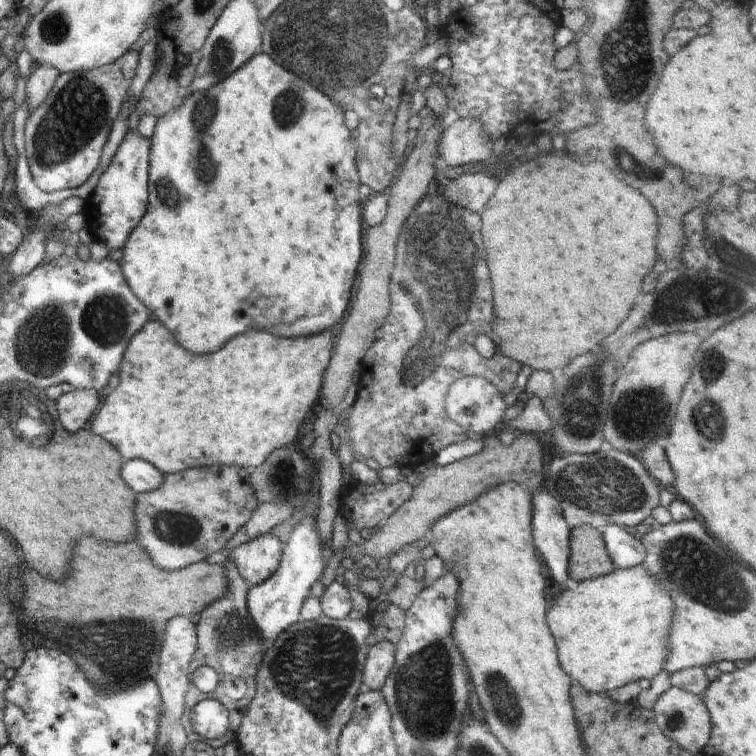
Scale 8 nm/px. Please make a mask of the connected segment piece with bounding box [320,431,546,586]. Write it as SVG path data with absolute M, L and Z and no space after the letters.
M490 432L482 438L483 449L472 456L461 458L449 465L436 465L432 460L417 465L415 471L420 478L420 483L413 487L412 495L406 499L389 516L388 522L380 528L373 530L372 536L361 544L350 543L345 549L345 555L335 554L332 550L324 553L324 566L320 579L324 586L341 578L341 570L344 560L353 562L358 557L368 554L374 560L379 561L389 556L396 550L402 549L418 539L425 539L429 534L429 528L435 520L441 519L455 508L470 504L484 491L494 485L514 481L527 489L532 495L543 488L543 480L546 470L542 464L542 442L538 434L518 433L511 444L502 442L498 432Z

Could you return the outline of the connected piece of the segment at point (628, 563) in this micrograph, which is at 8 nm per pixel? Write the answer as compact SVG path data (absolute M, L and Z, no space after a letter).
M617 524L602 530L605 549L616 569L629 569L643 564L646 551L644 545Z

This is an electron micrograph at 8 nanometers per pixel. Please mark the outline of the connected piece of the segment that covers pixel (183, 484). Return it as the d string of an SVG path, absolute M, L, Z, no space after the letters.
M244 467L190 468L180 472L180 478L178 474L164 474L162 484L154 492L138 496L136 542L146 548L156 566L164 570L180 570L224 549L225 544L248 522L258 504L250 470Z

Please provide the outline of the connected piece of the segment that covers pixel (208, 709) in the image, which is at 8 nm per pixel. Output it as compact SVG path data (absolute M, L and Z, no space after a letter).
M204 698L189 716L193 729L205 740L217 739L227 731L228 710L216 699Z

